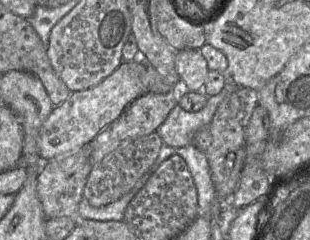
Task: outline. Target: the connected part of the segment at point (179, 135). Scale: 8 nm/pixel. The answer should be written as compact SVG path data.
M223 89L220 94L208 97L206 105L197 112L186 112L176 105L157 130L162 142L173 148L191 145L195 133L211 123L225 95L226 91Z

